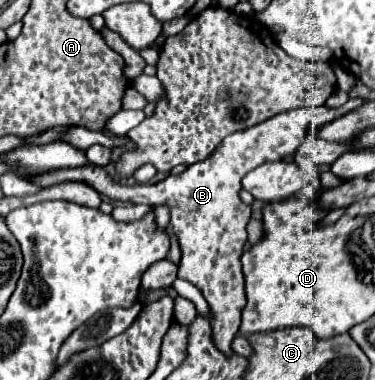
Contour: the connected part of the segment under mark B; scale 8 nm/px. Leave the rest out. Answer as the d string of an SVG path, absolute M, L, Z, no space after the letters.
M292 109L282 115L276 115L264 123L248 127L246 131L238 131L228 135L222 145L208 157L206 161L190 165L180 175L168 175L164 181L156 185L122 185L112 181L112 177L94 165L62 169L62 171L46 171L46 175L36 175L28 179L40 189L64 183L64 181L80 181L88 183L100 195L122 201L122 203L144 203L148 207L168 205L170 207L170 223L180 241L182 261L178 269L178 277L190 281L200 289L204 299L210 305L212 313L212 331L216 347L226 355L232 353L232 339L240 327L240 315L246 305L244 295L244 275L240 267L240 255L246 243L246 225L250 221L250 205L240 199L240 181L242 177L258 167L264 161L278 161L286 155L292 155L298 145L308 135L308 109Z

